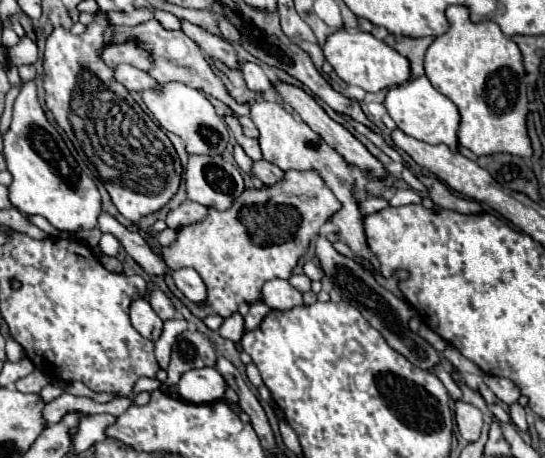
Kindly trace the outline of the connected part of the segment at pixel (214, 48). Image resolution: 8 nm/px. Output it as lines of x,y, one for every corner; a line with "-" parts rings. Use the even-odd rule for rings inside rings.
180,20
182,22
182,32
186,36
190,36
210,58
216,58
216,60
222,60
226,66
230,68
236,68
238,66
238,56
232,48
232,44
228,40
224,40
222,36
216,36
216,34
210,34
208,30
204,30
202,26
198,24
192,24
188,20

